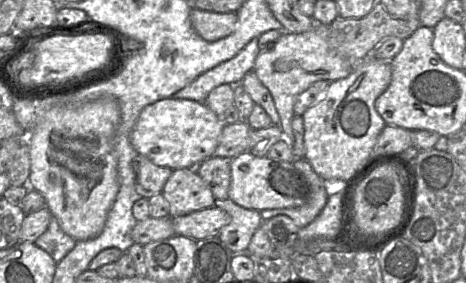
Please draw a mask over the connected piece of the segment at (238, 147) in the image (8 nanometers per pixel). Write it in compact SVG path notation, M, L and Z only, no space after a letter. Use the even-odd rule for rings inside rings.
M247 121L225 124L213 157L235 158L247 152L252 130Z

